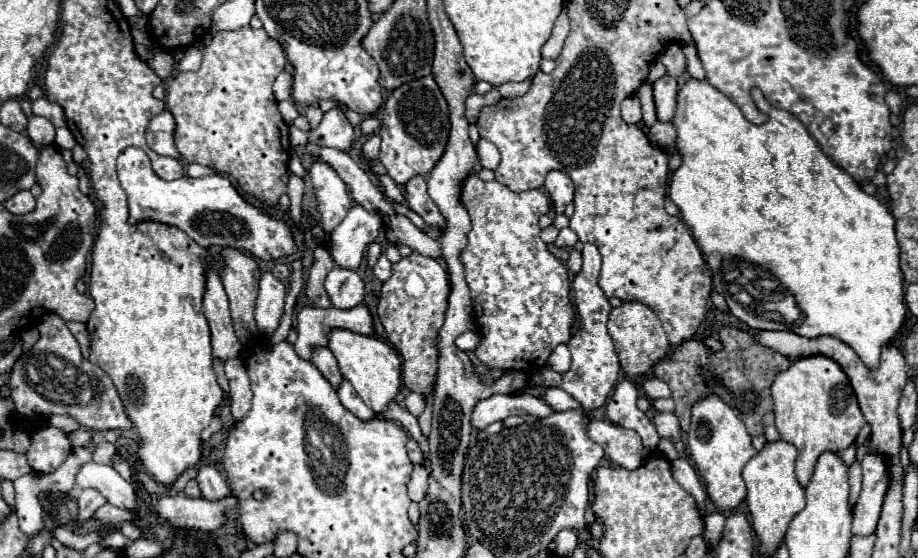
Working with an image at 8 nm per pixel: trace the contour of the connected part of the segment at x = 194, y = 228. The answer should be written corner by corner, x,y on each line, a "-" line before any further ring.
127,148
125,152
121,152
117,158
117,172
129,200
129,224
137,224
143,220
161,222
183,230
203,248
231,246
237,250
247,250
261,260
277,260
297,250
291,228
265,210
247,204
229,182
229,178
221,174
211,174
203,178
181,176
167,182
153,172
151,160
141,148

